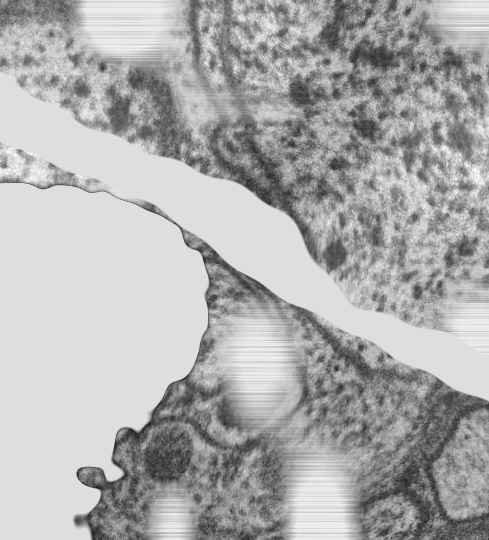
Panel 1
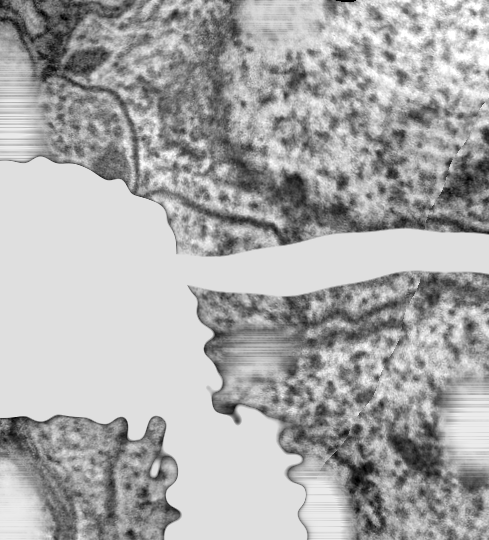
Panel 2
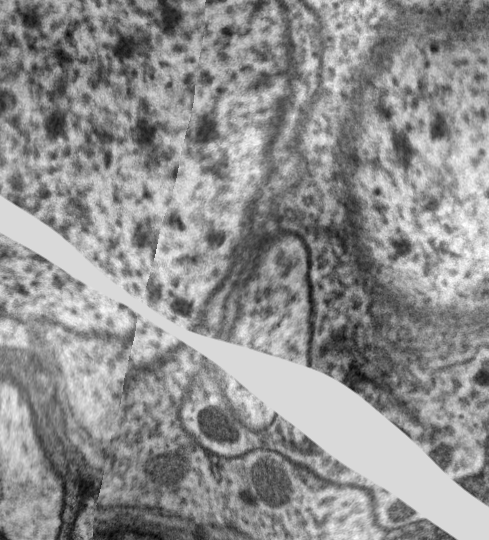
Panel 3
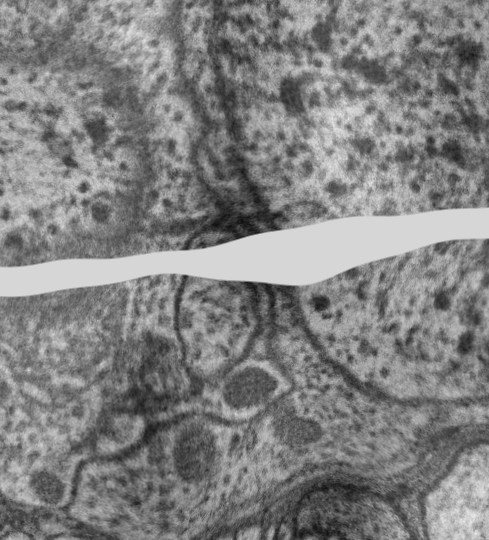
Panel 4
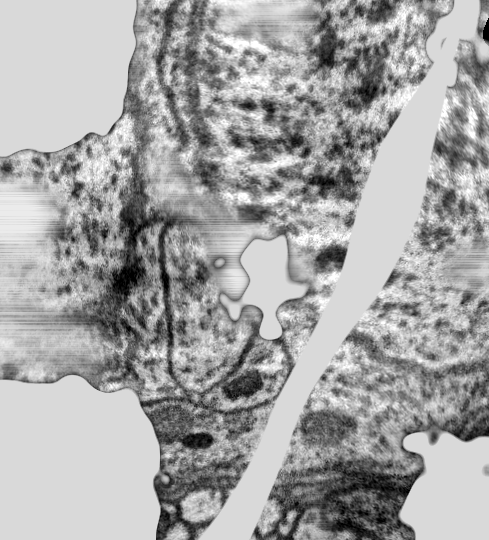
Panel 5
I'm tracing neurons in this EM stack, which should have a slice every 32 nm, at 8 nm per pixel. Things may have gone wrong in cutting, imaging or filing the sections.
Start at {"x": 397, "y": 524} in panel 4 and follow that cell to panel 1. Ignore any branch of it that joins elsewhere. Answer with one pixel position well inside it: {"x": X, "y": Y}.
{"x": 373, "y": 532}

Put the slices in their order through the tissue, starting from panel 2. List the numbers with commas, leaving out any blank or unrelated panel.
2, 5, 3, 1, 4

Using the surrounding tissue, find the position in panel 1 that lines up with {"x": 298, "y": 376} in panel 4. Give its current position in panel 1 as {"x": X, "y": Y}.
{"x": 310, "y": 382}

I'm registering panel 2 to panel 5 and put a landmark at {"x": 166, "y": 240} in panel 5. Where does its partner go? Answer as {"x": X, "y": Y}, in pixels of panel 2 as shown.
{"x": 268, "y": 232}

